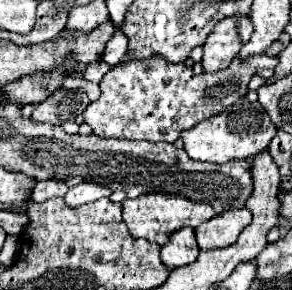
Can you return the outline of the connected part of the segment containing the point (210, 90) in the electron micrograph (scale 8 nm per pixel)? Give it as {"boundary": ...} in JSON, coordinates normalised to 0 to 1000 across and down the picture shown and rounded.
{"boundary":[[[548,193],[452,207],[432,221],[404,221],[370,255],[356,255],[356,269],[342,283],[342,310],[349,310],[342,338],[329,352],[308,352],[281,400],[288,400],[288,421],[301,421],[301,434],[322,448],[322,462],[336,462],[349,476],[596,490],[603,476],[616,476],[623,448],[644,448],[644,441],[671,434],[678,421],[767,386],[767,372],[781,372],[795,352],[842,331],[842,317],[849,317],[842,297],[856,283],[856,269],[863,269],[863,248],[849,248],[849,234],[822,234],[815,200],[795,207],[795,221],[774,241],[753,241],[733,255],[705,255],[705,248],[664,255],[658,234],[637,228],[630,214],[589,221]]]}

